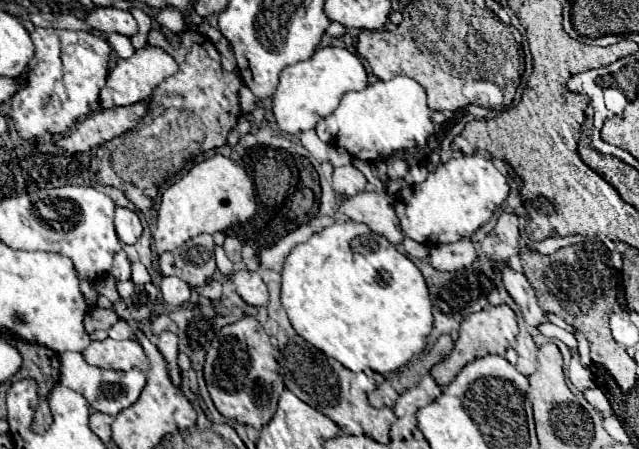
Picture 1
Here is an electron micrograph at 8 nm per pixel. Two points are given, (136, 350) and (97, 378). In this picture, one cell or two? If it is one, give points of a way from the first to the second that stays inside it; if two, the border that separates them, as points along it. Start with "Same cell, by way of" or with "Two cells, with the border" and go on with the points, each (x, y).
Two cells, with the border (82, 352), (85, 361), (89, 365), (94, 365), (101, 369), (127, 372), (138, 367), (146, 372)

